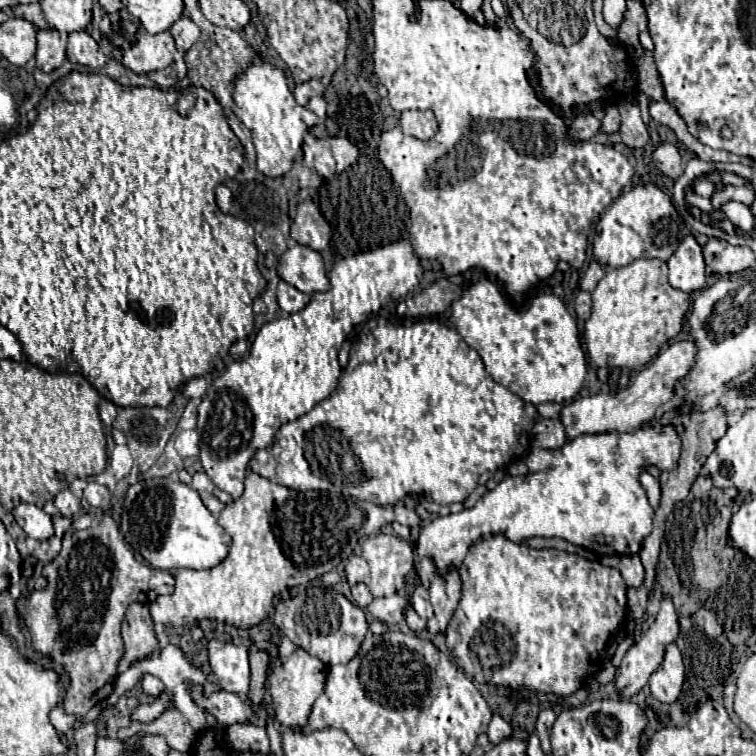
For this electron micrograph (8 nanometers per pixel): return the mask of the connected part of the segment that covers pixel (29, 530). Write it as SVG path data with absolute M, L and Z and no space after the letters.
M20 503L12 511L16 523L26 531L26 535L34 539L48 539L54 529L52 529L52 519L48 513L44 513L40 507L30 505L30 503Z

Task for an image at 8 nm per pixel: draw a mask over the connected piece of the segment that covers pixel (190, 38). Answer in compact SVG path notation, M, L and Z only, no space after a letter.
M186 15L170 27L170 33L176 41L178 51L188 51L200 39L200 27Z

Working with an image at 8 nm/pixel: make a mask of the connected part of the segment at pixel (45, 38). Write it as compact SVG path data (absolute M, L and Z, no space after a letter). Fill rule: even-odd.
M56 29L38 31L38 49L36 49L36 65L50 73L62 65L66 59L66 43L60 39Z

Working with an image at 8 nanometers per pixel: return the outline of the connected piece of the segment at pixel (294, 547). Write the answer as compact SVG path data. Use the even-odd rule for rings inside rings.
M248 473L244 481L244 493L232 503L228 503L218 515L220 527L232 537L228 557L220 565L204 571L178 569L174 593L158 595L156 601L150 603L152 621L172 627L184 627L202 619L212 619L236 629L256 627L264 617L268 617L274 595L280 595L280 591L284 589L308 583L332 571L334 555L336 555L336 565L340 565L346 557L350 557L360 537L368 533L366 521L374 521L374 533L378 533L386 523L390 523L390 509L366 501L358 501L352 497L342 497L342 495L338 497L338 493L324 493L324 491L300 493L292 489L286 491L286 487L282 485L276 485L256 473Z

